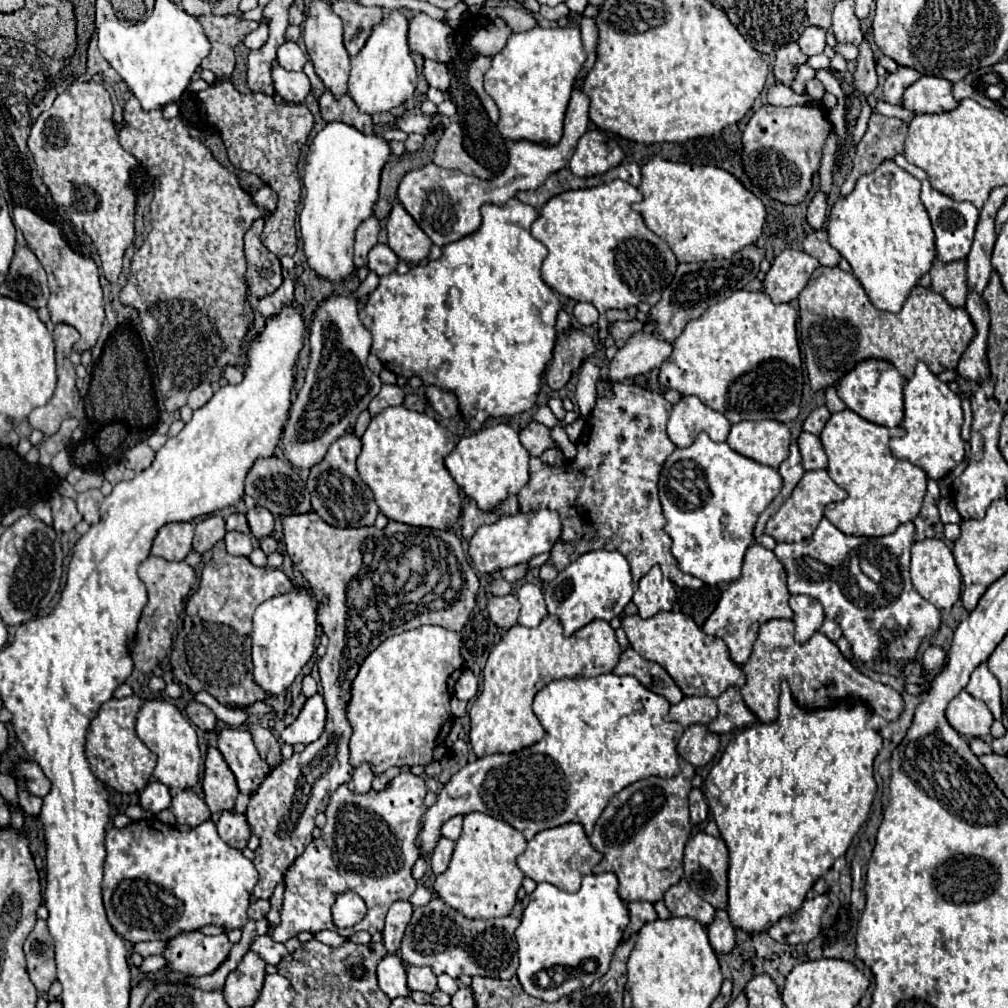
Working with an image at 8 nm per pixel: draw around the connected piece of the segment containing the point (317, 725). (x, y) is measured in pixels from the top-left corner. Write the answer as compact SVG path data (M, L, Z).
M320 694L312 696L306 700L302 712L298 714L298 718L294 720L294 724L286 726L280 732L280 738L286 744L312 744L320 738L322 730L326 724L326 706Z

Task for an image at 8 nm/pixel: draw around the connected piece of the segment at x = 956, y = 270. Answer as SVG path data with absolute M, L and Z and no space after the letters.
M934 260L932 268L920 278L920 284L932 292L942 294L952 306L964 306L968 286L966 286L966 260L942 262Z

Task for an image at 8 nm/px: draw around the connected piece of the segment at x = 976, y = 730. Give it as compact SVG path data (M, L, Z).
M966 690L952 698L946 710L946 718L958 734L968 738L982 738L990 734L990 726L994 722L988 706L982 700L970 696Z

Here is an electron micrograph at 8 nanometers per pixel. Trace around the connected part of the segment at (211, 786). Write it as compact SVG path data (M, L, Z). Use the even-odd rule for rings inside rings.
M208 748L206 762L204 762L202 790L204 790L204 802L212 812L224 812L234 808L238 786L234 774L230 772L218 748Z

